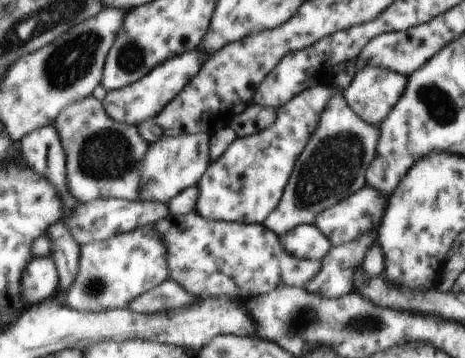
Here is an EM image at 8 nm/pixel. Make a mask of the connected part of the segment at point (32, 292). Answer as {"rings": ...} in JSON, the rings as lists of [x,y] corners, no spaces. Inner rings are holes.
{"rings":[[[50,256],[34,257],[21,279],[24,308],[55,296],[59,289],[58,272]]]}

